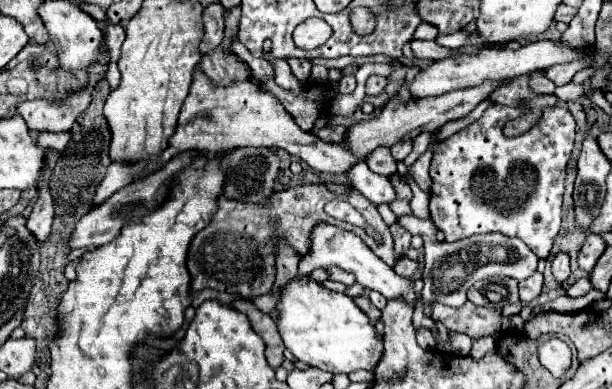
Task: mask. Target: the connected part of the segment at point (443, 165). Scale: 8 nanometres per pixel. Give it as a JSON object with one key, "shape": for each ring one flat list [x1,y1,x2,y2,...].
{"shape":[[490,104,486,108,488,112,480,120,452,134,444,142,440,142,440,146,436,148,436,154,430,166,430,176,434,182,430,192,432,222,438,226,438,230,444,232,448,242,468,238,480,232,500,232,506,236,520,238,524,244,530,246,530,250,538,258,548,258,552,250,552,242,560,230,560,220,562,220,566,164,570,160,572,146,574,146,574,128,576,128,574,118,566,108,554,106,544,110,542,122,538,122,532,130,516,138,506,138,502,136,502,126,508,120,520,118,524,114,524,106,504,106,502,112,494,112,494,118,490,108,496,110,496,108,502,108,502,104]]}

